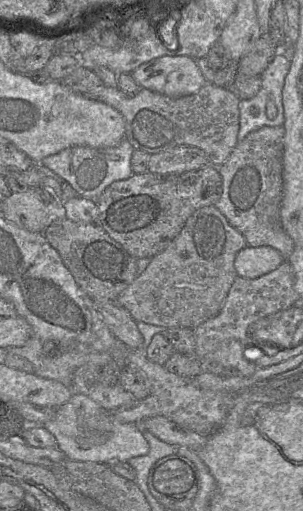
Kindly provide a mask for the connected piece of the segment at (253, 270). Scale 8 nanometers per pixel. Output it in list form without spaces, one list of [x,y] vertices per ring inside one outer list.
[[[270,246],[245,247],[234,260],[237,276],[256,279],[274,271],[283,263],[280,253]]]

